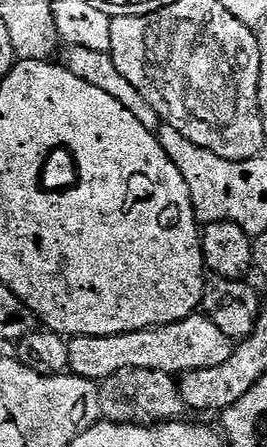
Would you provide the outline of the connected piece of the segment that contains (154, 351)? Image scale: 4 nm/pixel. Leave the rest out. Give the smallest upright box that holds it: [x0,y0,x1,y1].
[68,312,233,380]

